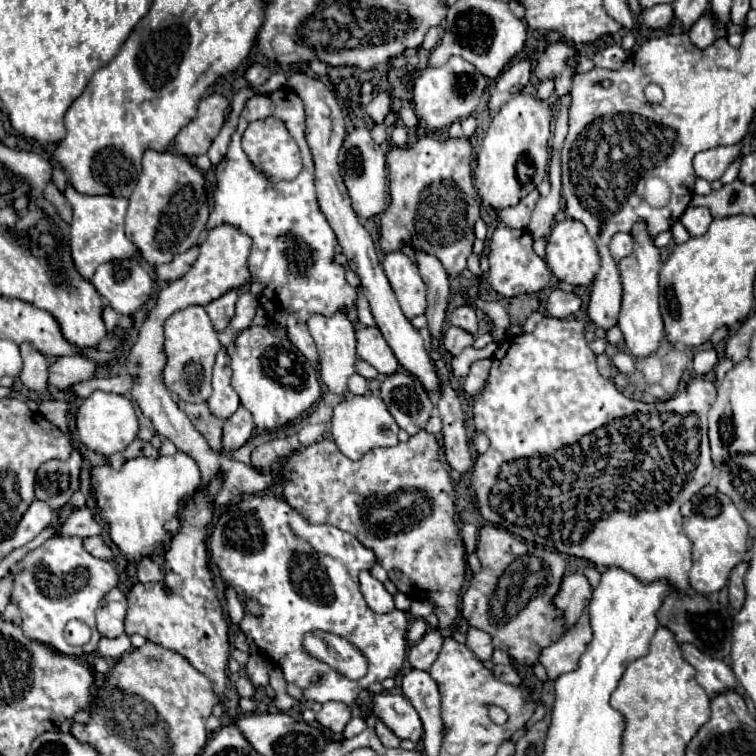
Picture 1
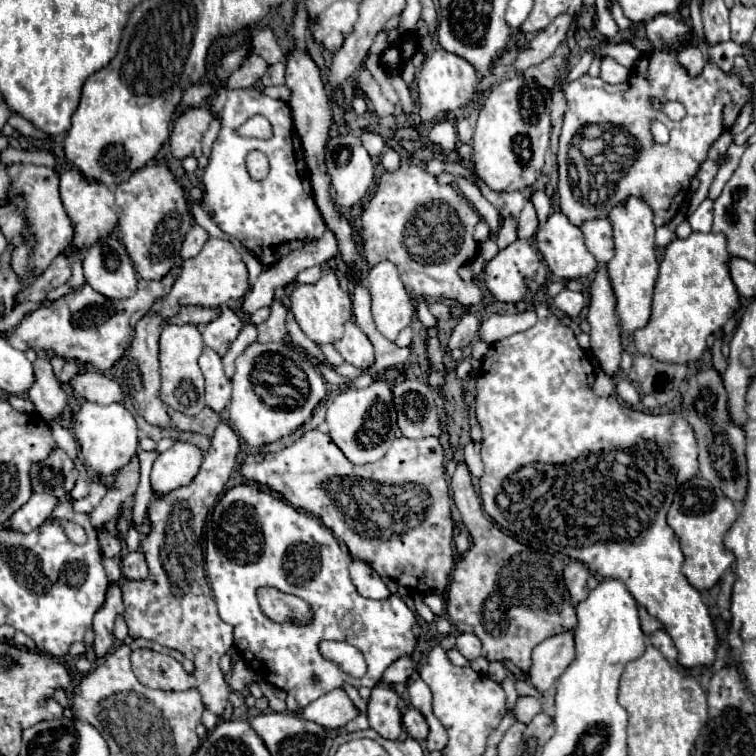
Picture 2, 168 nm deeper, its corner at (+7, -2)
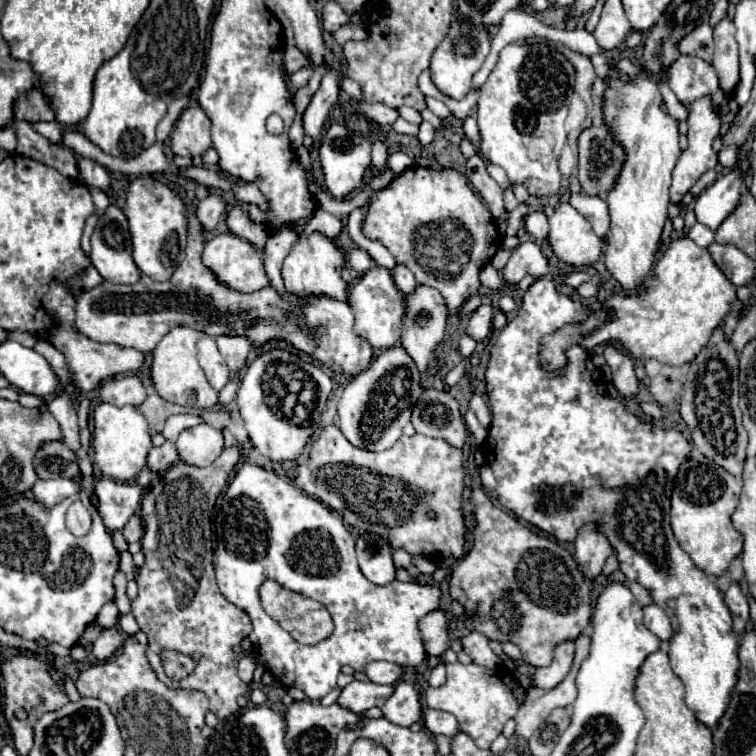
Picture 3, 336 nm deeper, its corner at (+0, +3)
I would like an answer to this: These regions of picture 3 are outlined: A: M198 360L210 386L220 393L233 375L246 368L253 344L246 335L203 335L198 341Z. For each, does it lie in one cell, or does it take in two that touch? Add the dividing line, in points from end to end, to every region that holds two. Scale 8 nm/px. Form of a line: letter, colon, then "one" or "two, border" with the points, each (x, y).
A: two, border (215, 337), (216, 347), (227, 368), (233, 374)

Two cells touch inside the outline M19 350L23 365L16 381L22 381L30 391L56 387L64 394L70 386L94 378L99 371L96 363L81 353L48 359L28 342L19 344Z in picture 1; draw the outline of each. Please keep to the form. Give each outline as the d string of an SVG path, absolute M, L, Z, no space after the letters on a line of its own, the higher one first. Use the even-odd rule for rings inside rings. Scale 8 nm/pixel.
M28 342L19 344L23 361L22 370L16 381L22 381L30 391L48 391L48 369L50 359Z
M81 353L50 359L48 369L49 389L53 390L53 387L56 387L56 389L60 389L61 394L64 394L70 386L94 378L98 371L99 367L96 363L93 363L87 357L83 357Z

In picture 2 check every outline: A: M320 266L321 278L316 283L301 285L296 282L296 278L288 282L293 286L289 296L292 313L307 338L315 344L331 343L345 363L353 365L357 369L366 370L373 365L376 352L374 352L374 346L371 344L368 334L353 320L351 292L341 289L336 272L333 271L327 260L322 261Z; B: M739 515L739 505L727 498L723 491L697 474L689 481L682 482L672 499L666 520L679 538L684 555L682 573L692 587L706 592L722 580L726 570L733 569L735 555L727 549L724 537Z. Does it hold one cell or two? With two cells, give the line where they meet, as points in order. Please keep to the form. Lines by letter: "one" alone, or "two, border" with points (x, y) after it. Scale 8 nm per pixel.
A: two, border (352, 319), (344, 323), (342, 335), (332, 344)
B: one

